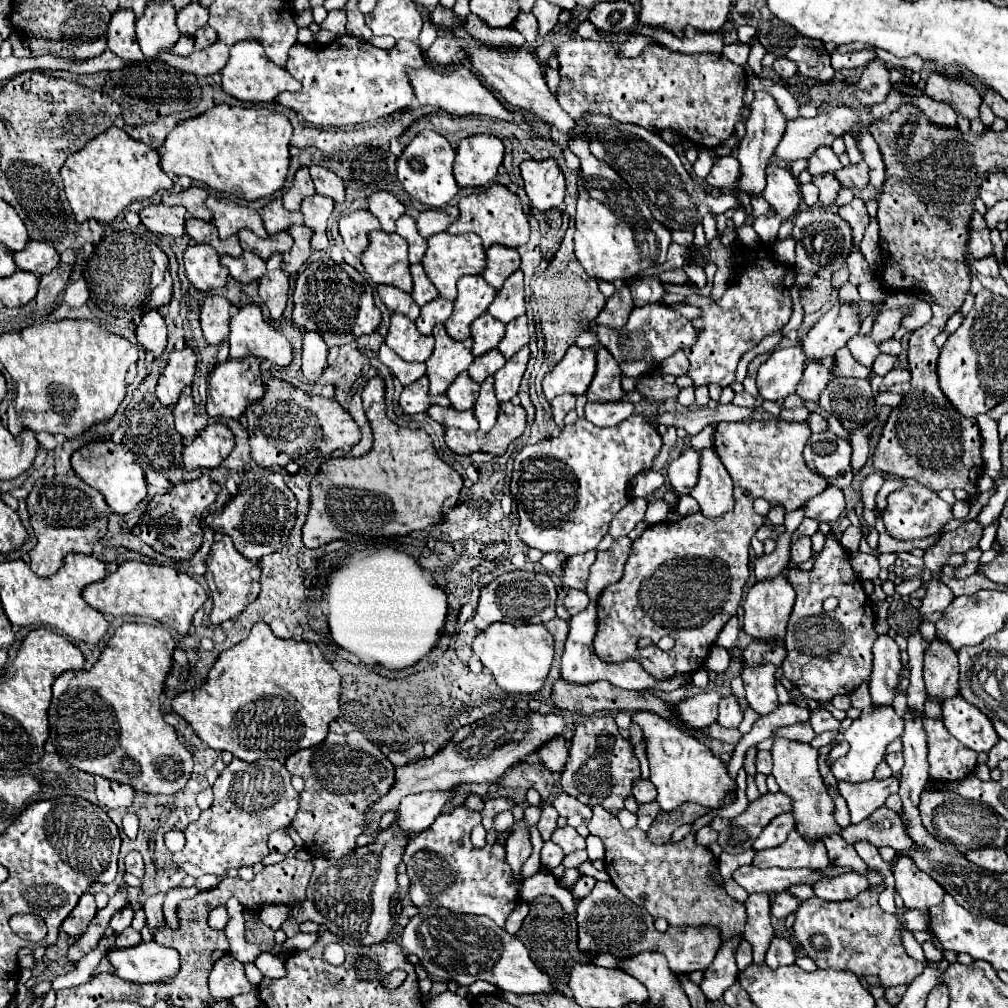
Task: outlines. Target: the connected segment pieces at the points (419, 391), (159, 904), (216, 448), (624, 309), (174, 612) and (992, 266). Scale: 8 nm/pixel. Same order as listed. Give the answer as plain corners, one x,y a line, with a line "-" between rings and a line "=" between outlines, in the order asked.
421,376
417,382
409,384
403,388
399,396
399,404
405,414
417,414
417,412
427,412
431,406
431,396
429,396
429,380
427,376
=
157,894
157,896
149,896
149,900
145,900
143,908
145,908
145,914
147,914
147,926
151,932
157,932
157,928
161,928
161,924
165,924
165,918
163,918
163,900
165,900
165,894
=
211,424
203,428
197,438
183,448
185,470
217,468
233,450
235,440
225,424
=
621,282
621,284
617,284
615,294
611,298
607,298
603,312
599,312
595,322
611,326
611,328
621,328
621,324
627,322
627,316
631,310
633,310
633,298
631,298
629,286
625,282
=
125,560
117,566
115,572
111,572
103,580
89,584
83,590
83,598
87,604
91,604
95,610
103,614
149,616
159,620
161,624
175,628
179,634
187,634
193,614
207,600
207,592
193,576
189,576
187,572
175,570
173,566
=
987,256
983,260
971,260
971,270
979,272
983,276
991,276
991,278
999,276
999,268
997,268
995,256

